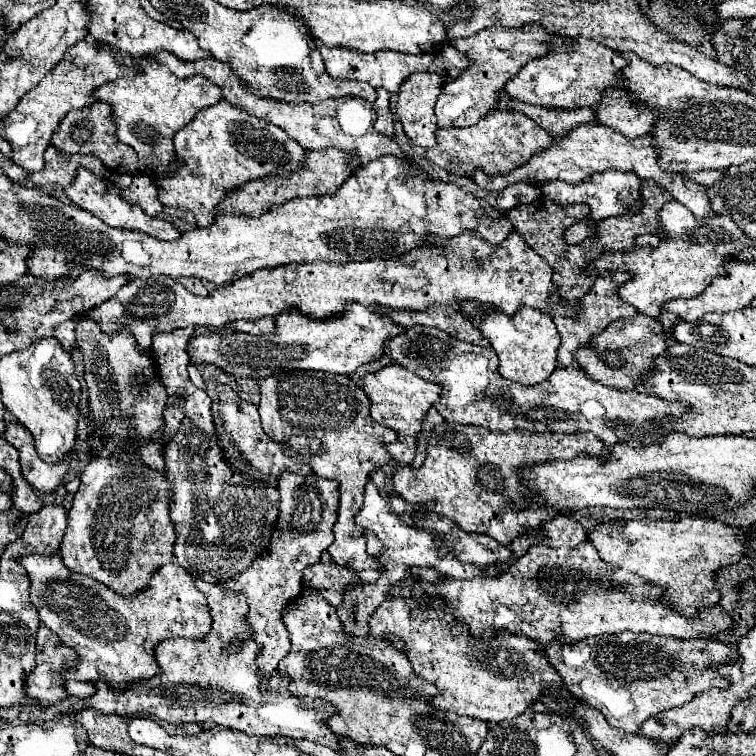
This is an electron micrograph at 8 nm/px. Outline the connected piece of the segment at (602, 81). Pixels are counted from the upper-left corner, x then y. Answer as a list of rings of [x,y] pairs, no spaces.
[[[571,38],[571,42],[575,42],[575,50],[559,50],[563,42],[555,42],[555,46],[551,46],[551,54],[545,54],[535,62],[527,62],[527,66],[507,82],[507,94],[547,108],[589,108],[599,102],[605,88],[619,84],[615,72],[623,70],[627,60],[619,52],[605,48],[595,40]]]

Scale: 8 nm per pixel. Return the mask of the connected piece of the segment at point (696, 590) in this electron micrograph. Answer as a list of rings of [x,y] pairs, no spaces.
[[[649,518],[607,520],[595,524],[587,534],[587,540],[595,546],[603,562],[625,568],[639,574],[645,582],[661,586],[665,590],[663,602],[675,606],[675,610],[687,614],[687,618],[695,618],[699,610],[717,604],[719,592],[713,582],[715,570],[737,562],[745,554],[747,546],[743,538],[745,530],[707,518],[681,518],[675,522]]]

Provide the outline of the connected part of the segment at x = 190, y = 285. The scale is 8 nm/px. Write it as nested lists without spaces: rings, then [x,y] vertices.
[[[179,278],[179,282],[181,282],[189,292],[193,292],[195,296],[201,296],[201,298],[207,298],[207,296],[209,296],[209,292],[207,292],[207,288],[205,288],[203,282],[193,282],[191,278]]]

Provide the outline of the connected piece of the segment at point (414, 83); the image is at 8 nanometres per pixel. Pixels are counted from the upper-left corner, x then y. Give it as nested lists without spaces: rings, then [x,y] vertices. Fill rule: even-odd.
[[[411,74],[403,82],[397,100],[397,114],[401,118],[403,130],[419,146],[435,146],[437,116],[433,106],[441,94],[443,80],[439,74]]]

